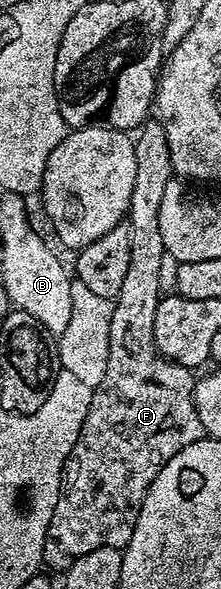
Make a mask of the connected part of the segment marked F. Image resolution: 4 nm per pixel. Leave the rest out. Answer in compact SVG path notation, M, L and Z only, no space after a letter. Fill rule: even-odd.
M158 121L144 123L138 128L134 141L137 178L133 180L133 197L129 197L125 220L131 250L129 270L125 273L121 289L115 294L111 308L109 357L105 365L105 377L101 377L101 385L94 387L91 392L89 413L85 417L85 425L81 425L77 445L73 445L67 464L63 466L63 484L57 497L57 509L53 509L53 517L45 533L43 562L59 573L68 571L77 557L85 557L85 553L93 553L93 549L127 547L129 537L133 537L133 525L137 525L137 513L145 501L145 493L157 473L174 455L181 453L181 449L193 445L205 435L201 417L195 408L196 376L192 368L183 367L160 355L153 337L153 321L161 298L161 265L167 255L165 241L161 241L159 218L165 185L169 185L173 178L169 141L165 137L163 124Z

